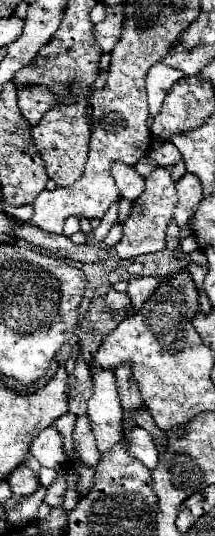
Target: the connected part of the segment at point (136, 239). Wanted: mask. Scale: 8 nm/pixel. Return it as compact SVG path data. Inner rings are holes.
M158 166L148 178L146 178L146 190L144 194L132 202L132 214L124 222L124 236L122 240L114 246L114 252L126 260L134 258L140 254L150 254L150 252L160 252L166 248L166 228L172 220L176 206L176 188L174 180L170 178L170 170L164 166Z

